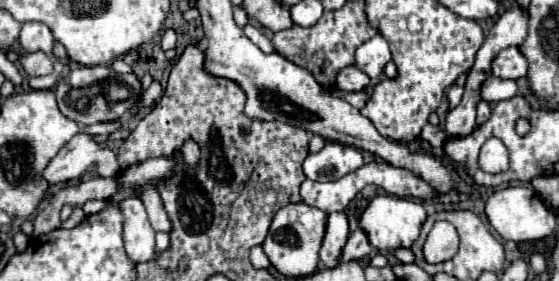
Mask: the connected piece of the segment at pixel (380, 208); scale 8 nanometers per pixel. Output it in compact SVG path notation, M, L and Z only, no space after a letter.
M375 196L369 206L363 210L359 218L359 228L367 234L371 246L383 254L393 252L397 248L411 248L411 244L417 240L421 226L427 218L427 212L421 202L407 200L399 196Z

